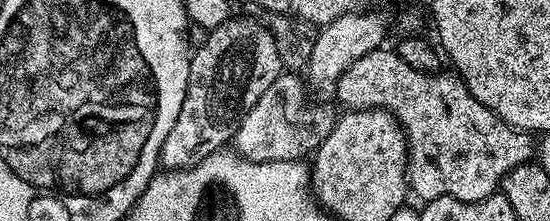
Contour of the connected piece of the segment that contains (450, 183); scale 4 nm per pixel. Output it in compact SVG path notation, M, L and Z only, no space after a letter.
M380 49L365 53L336 81L334 98L344 103L347 111L387 111L403 128L407 136L407 181L410 190L419 201L430 201L451 195L457 201L476 203L488 199L500 190L503 178L517 165L530 163L533 159L532 136L528 132L510 127L504 119L494 115L454 73L418 71L413 65L405 65L394 50Z

